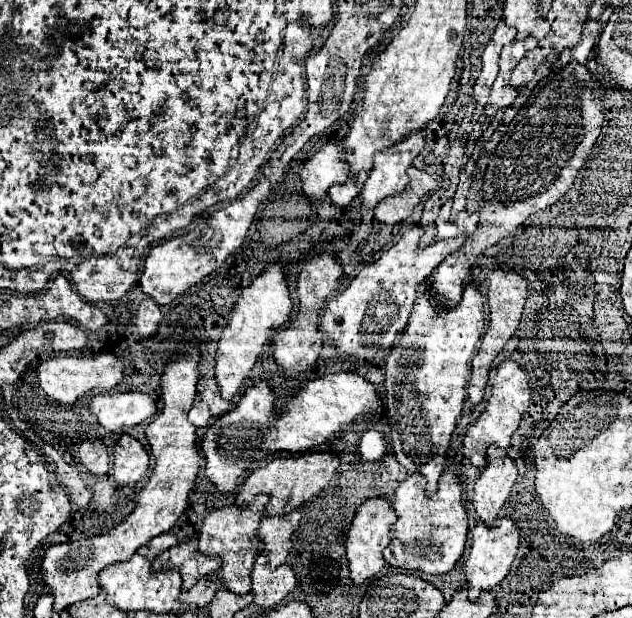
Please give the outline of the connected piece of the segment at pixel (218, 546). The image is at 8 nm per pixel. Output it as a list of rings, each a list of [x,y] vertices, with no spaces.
[[[260,495],[260,505],[252,505],[252,507],[238,507],[238,505],[228,505],[228,507],[220,507],[214,509],[212,513],[208,513],[208,517],[204,519],[200,537],[198,537],[198,549],[204,555],[218,555],[222,557],[222,565],[224,565],[224,573],[218,573],[218,577],[224,579],[224,587],[228,587],[232,593],[236,595],[246,595],[250,593],[250,573],[254,569],[256,563],[256,555],[260,551],[258,545],[258,527],[260,521],[266,517],[266,503],[268,503],[268,495]]]

